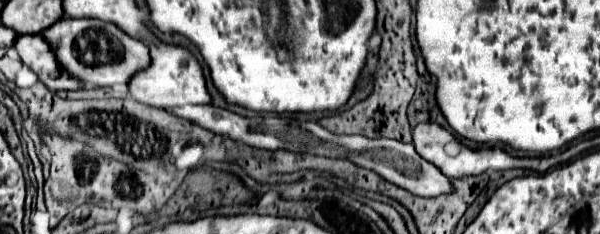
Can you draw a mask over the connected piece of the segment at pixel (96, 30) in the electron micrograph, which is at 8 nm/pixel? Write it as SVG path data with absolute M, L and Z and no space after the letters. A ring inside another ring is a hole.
M63 16L53 26L43 30L41 36L51 46L59 66L67 74L93 86L127 84L127 78L131 78L135 70L147 66L149 62L149 50L147 46L143 46L143 42L129 38L117 26L109 22L101 22L101 20L91 20L91 18L75 20L75 18ZM119 42L121 42L121 50L119 50Z

